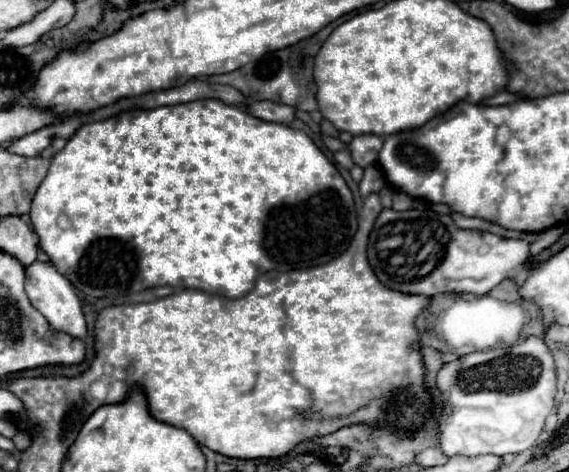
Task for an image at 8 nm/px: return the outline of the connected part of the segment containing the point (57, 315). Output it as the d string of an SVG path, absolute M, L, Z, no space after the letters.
M31 263L25 269L25 291L27 297L31 301L31 305L49 321L49 325L55 331L65 331L73 337L83 337L87 333L87 323L81 311L81 301L73 291L73 285L57 271L57 267L53 263Z

